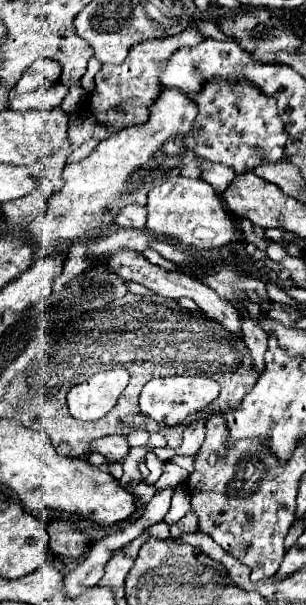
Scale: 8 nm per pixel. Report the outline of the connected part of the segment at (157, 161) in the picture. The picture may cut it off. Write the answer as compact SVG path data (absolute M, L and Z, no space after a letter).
M162 86L162 92L150 106L148 122L126 128L110 140L102 140L90 156L64 166L64 186L52 194L46 212L28 224L28 238L44 248L70 244L76 238L96 238L100 230L114 224L114 214L122 206L144 206L146 194L152 188L180 174L180 170L196 158L196 134L192 130L196 110L196 102L184 92Z

